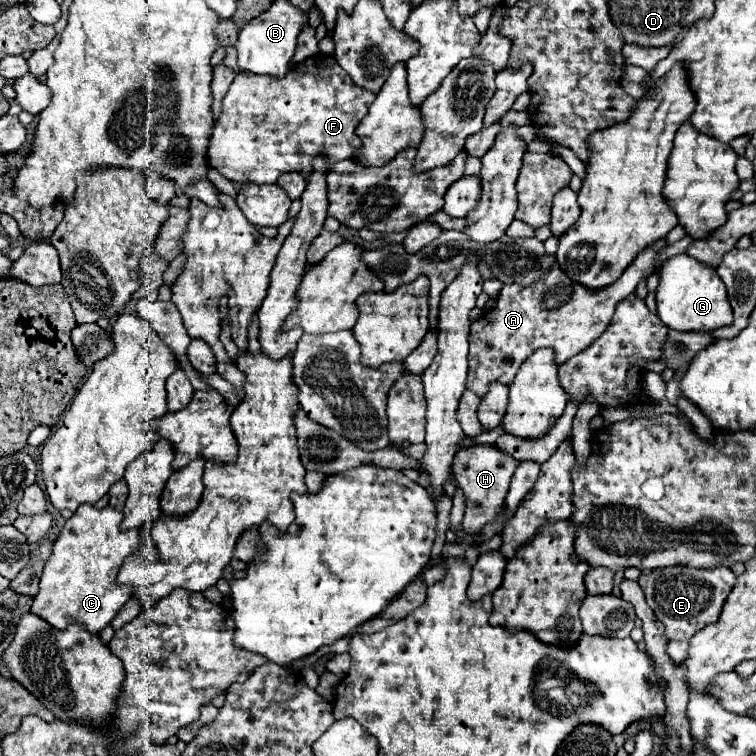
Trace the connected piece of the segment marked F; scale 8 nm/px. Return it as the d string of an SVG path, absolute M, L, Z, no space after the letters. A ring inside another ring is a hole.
M327 54L307 58L305 62L293 66L281 80L269 80L269 76L245 76L237 72L221 102L221 116L211 132L207 154L209 166L231 182L273 184L285 172L301 172L301 176L309 178L315 156L325 156L331 168L335 162L351 158L353 152L357 152L361 138L355 134L355 128L367 114L373 100L373 92L365 92L365 88L353 84L347 72L333 60L333 56Z

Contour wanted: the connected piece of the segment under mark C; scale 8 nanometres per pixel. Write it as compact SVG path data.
M83 504L63 526L59 538L53 544L53 554L47 560L43 574L39 578L39 592L33 598L31 612L43 618L47 624L51 624L55 630L65 630L69 624L83 624L89 632L99 634L123 608L123 604L131 598L129 588L117 586L115 578L119 572L119 566L129 554L135 554L139 544L141 544L141 532L139 530L129 530L121 532L119 524L123 520L123 514L113 510L111 506L97 510L91 504Z

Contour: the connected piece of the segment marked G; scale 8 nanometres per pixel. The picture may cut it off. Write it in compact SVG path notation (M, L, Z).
M687 254L669 258L661 270L661 280L657 288L657 316L663 324L677 332L713 332L717 328L733 324L733 312L727 300L725 284L717 278L713 268L705 268L691 260Z

